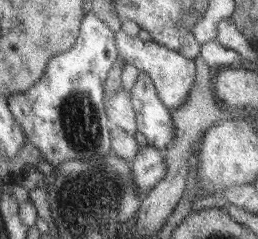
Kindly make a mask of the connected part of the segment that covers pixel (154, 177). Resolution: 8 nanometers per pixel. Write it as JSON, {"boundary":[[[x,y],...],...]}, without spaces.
{"boundary":[[[151,145],[142,146],[131,161],[138,194],[143,197],[167,174],[165,151]]]}

